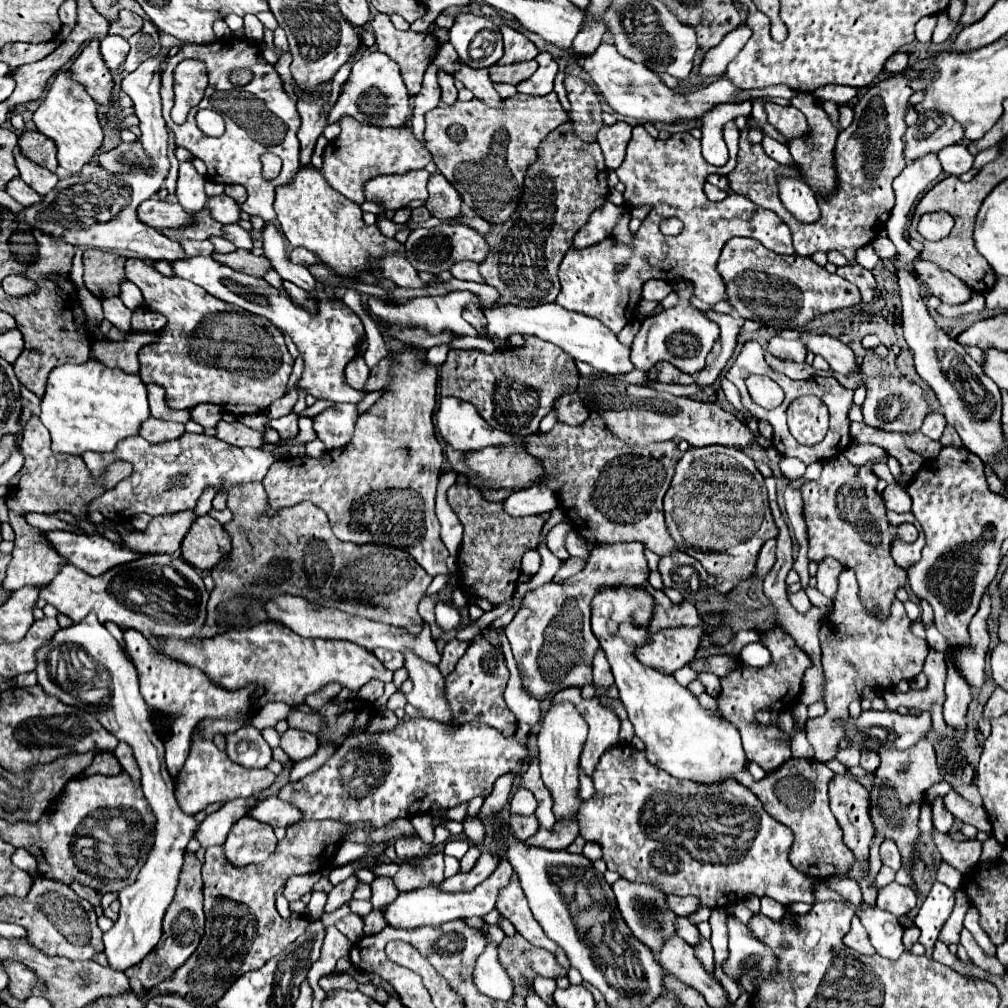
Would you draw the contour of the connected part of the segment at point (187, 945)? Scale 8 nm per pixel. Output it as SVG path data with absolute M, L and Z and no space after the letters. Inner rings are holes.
M185 851L185 863L179 877L179 889L175 891L175 897L171 905L167 907L165 919L163 919L163 935L159 945L135 967L129 969L129 977L137 977L145 989L153 989L167 977L175 975L175 969L191 957L191 953L197 949L205 927L205 915L203 915L203 881L201 881L201 861L195 853Z

